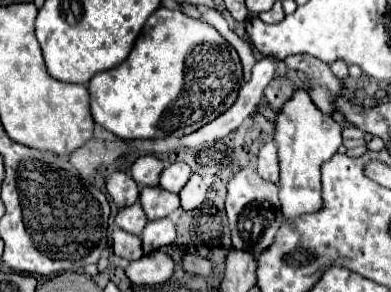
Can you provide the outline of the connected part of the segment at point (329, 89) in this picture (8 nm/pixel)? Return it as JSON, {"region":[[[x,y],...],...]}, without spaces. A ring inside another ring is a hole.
{"region":[[[288,56],[284,62],[290,70],[300,70],[308,76],[312,102],[324,114],[332,114],[334,112],[332,100],[342,90],[342,82],[332,74],[332,70],[326,64],[322,64],[320,60],[312,58],[312,56]]]}

